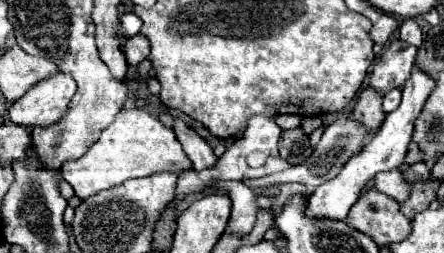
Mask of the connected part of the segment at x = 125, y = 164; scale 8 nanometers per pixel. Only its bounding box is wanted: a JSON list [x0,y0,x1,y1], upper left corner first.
[60,108,192,200]

